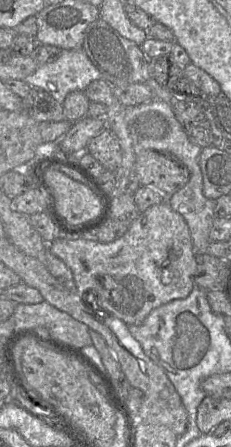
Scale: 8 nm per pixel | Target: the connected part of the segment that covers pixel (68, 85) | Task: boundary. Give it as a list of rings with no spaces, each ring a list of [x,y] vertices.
[[[83,48],[62,50],[53,62],[39,65],[36,71],[23,81],[38,87],[63,104],[72,91],[85,91],[88,85],[102,79],[101,72],[91,62]]]

